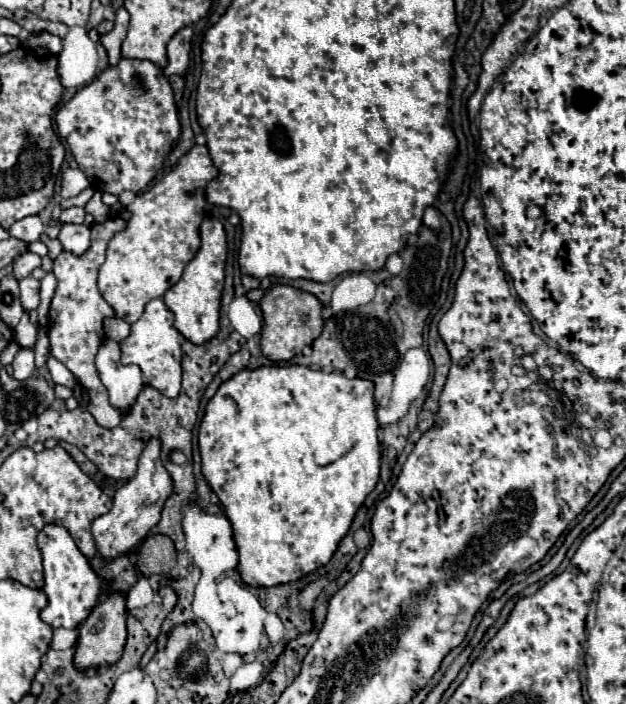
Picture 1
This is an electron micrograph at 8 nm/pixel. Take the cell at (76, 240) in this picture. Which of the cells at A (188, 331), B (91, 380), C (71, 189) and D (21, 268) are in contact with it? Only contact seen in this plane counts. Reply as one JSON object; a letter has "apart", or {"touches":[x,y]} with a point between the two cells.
{"A":"apart","B":{"touches":[86,250]},"C":"apart","D":"apart"}

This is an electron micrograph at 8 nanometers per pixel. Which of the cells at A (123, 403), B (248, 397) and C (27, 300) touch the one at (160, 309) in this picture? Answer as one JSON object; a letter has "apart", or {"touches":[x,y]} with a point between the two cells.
{"A":{"touches":[131,364]},"B":"apart","C":"apart"}

